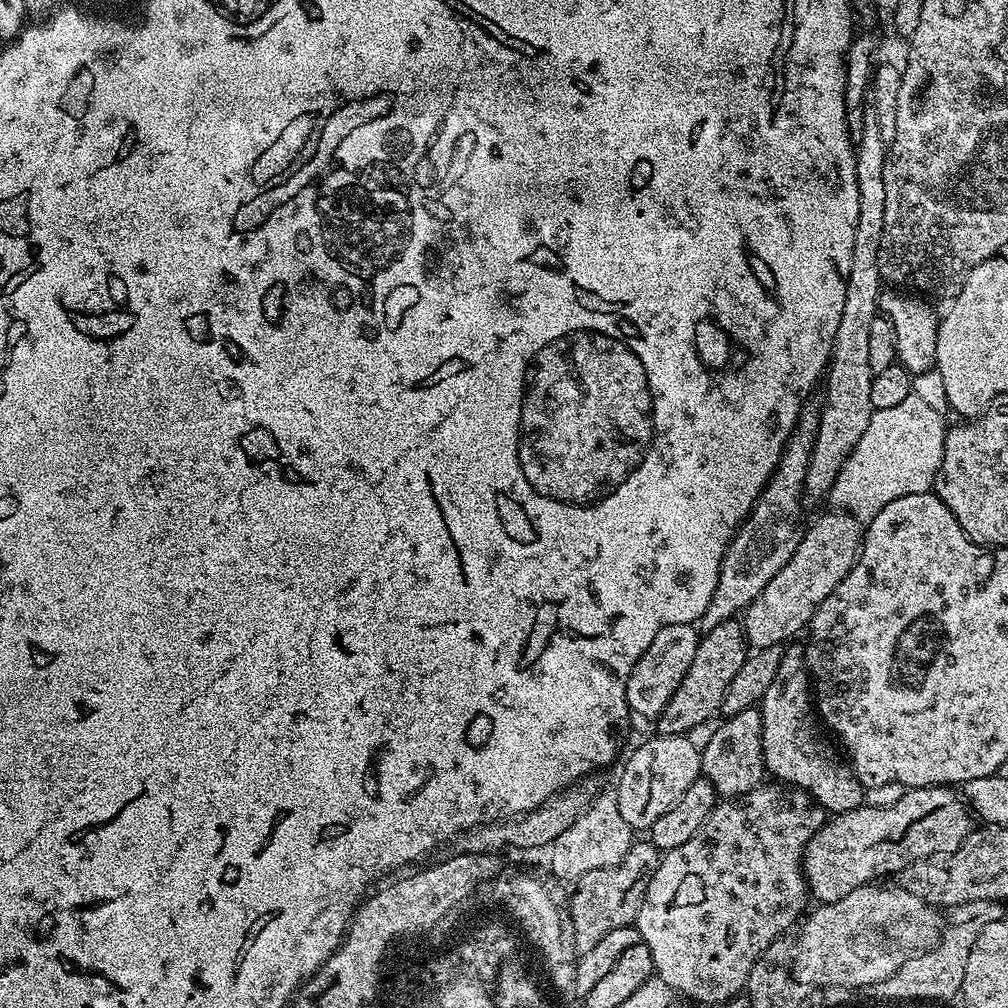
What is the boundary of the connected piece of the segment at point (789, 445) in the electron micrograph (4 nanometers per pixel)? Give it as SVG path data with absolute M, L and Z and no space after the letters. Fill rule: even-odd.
M805 403L800 416L792 427L790 438L782 450L782 458L768 479L768 485L749 510L748 517L740 523L740 529L732 535L726 554L722 558L722 566L718 574L718 584L710 604L700 616L698 628L701 633L710 631L722 622L739 617L745 608L751 606L754 598L762 594L766 582L790 562L796 545L802 535L800 524L800 496L805 495L804 479L810 462L810 454L814 450L816 431L820 421L820 408Z

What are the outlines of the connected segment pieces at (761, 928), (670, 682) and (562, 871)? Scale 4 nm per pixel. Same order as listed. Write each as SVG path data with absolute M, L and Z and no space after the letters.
M764 782L761 783L760 787L741 796L721 799L698 830L698 834L694 834L694 838L690 838L690 842L684 843L683 846L674 846L674 850L661 855L660 865L658 870L654 870L654 878L650 878L644 901L636 915L634 927L640 931L646 946L650 948L650 958L655 975L660 976L662 982L671 988L673 993L680 995L681 992L682 995L689 996L690 999L697 1000L700 1004L720 1006L723 1005L724 1001L739 997L745 991L751 967L758 962L759 956L771 943L781 939L786 933L784 931L792 923L795 925L805 915L804 903L809 903L810 897L808 885L804 882L804 869L802 867L804 848L814 833L823 826L825 819L824 807L808 792L779 782Z
M675 624L666 626L654 634L654 642L646 646L646 650L638 658L638 662L630 670L627 682L624 683L626 702L629 713L645 716L648 722L655 721L662 714L666 702L678 690L690 662L694 662L694 650L698 646L700 636L691 624Z
M615 789L596 795L591 799L578 819L567 827L555 839L548 850L550 854L551 875L561 882L575 882L582 874L590 870L605 869L617 865L626 856L626 851L634 842L634 830L623 821L618 811L618 800Z

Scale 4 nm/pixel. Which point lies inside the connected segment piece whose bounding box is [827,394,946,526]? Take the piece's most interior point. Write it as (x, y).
(900, 452)

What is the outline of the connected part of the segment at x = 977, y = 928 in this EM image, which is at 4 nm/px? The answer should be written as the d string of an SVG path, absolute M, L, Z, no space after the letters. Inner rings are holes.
M979 900L978 902L966 902L947 909L948 921L944 920L942 927L939 929L939 935L942 938L941 948L937 948L932 955L912 960L911 964L903 968L896 979L892 980L892 984L887 984L884 988L896 988L896 992L904 992L904 996L927 996L930 1002L948 999L951 1001L953 998L959 997L961 995L962 978L966 978L966 961L970 958L970 950L974 950L974 942L978 938L978 934L982 930L986 930L986 926L990 926L990 922L1005 919L1004 908L1005 905L999 900Z

